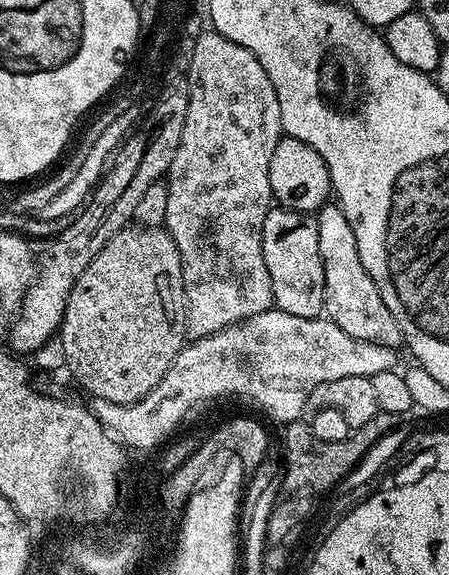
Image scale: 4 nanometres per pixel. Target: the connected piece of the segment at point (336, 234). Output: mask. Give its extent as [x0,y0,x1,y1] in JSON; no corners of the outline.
[315,205,403,347]

